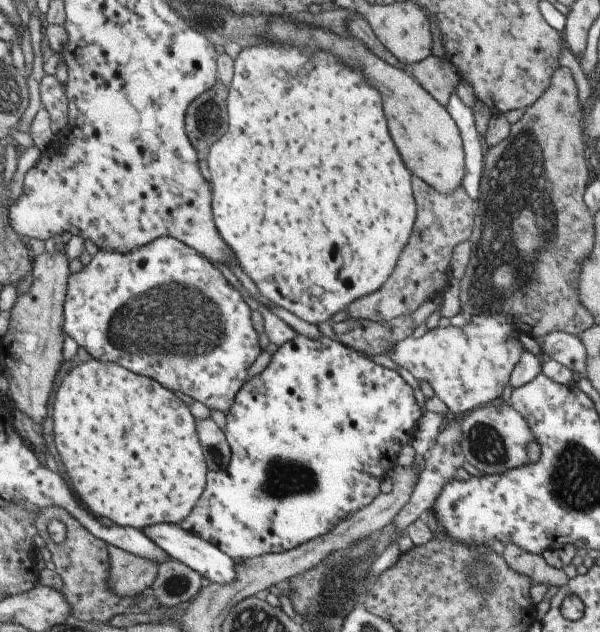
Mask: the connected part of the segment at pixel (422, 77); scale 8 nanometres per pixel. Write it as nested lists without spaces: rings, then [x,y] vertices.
[[[430,54],[426,59],[413,64],[410,72],[429,95],[446,108],[454,87],[460,81],[456,67],[448,59]]]

